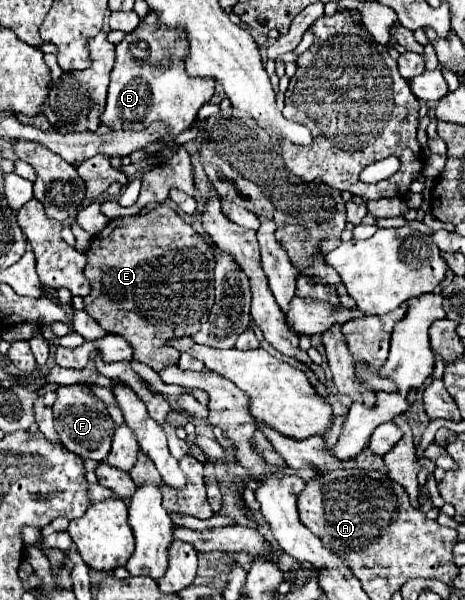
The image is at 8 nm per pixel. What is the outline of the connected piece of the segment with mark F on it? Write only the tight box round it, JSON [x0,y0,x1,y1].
[52,384,114,462]

